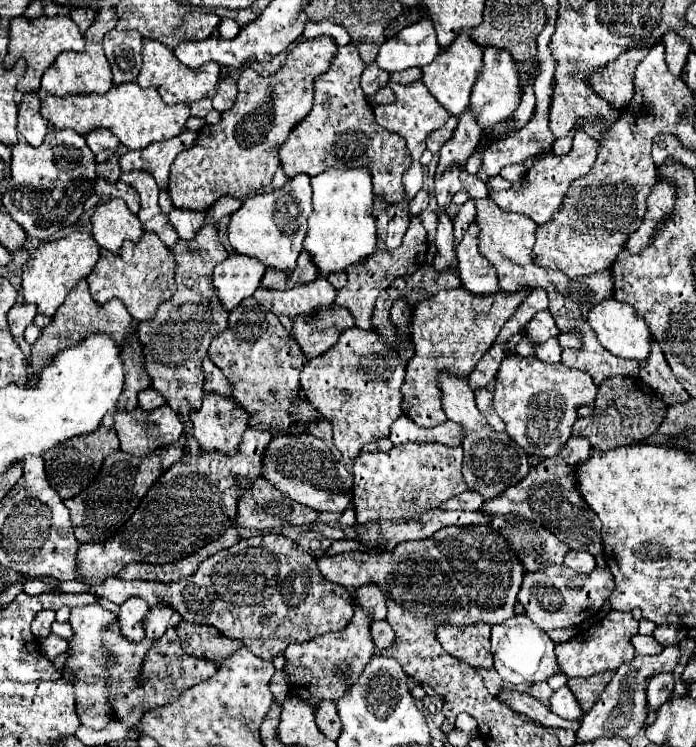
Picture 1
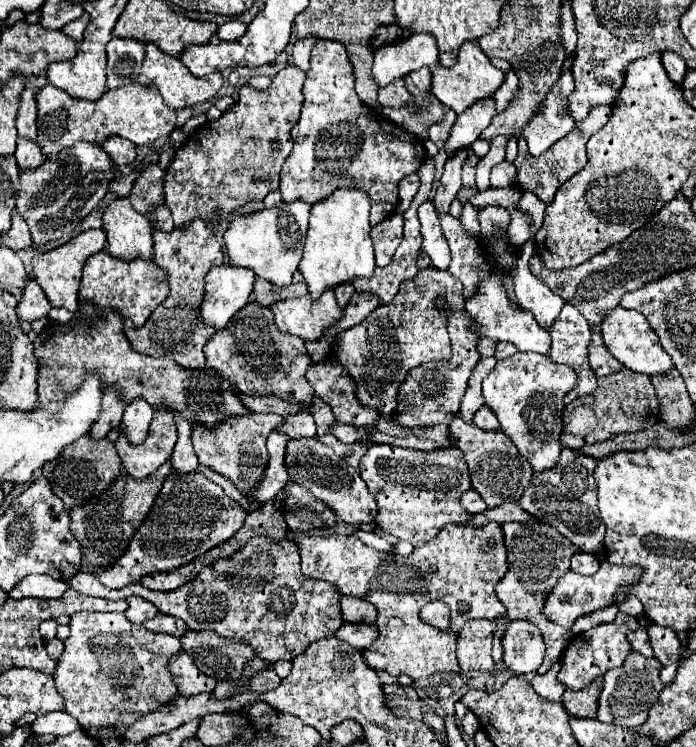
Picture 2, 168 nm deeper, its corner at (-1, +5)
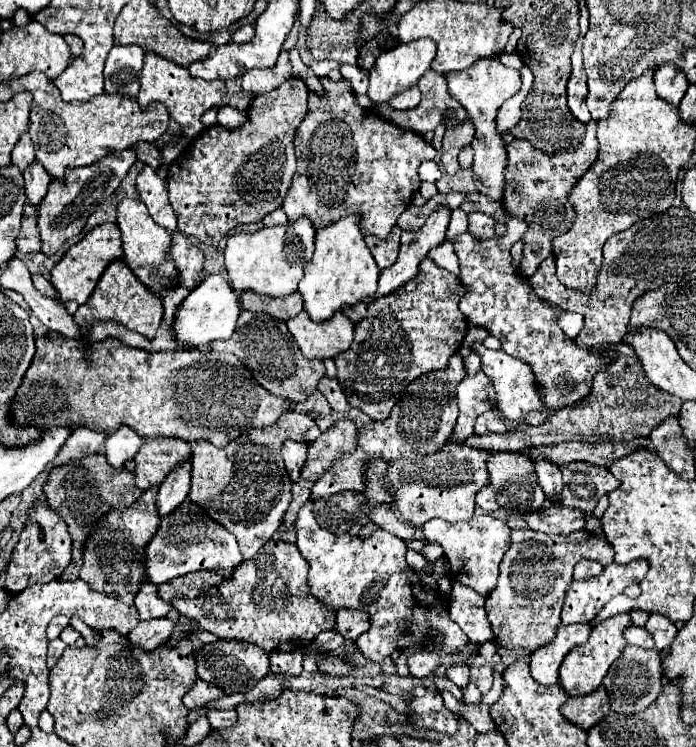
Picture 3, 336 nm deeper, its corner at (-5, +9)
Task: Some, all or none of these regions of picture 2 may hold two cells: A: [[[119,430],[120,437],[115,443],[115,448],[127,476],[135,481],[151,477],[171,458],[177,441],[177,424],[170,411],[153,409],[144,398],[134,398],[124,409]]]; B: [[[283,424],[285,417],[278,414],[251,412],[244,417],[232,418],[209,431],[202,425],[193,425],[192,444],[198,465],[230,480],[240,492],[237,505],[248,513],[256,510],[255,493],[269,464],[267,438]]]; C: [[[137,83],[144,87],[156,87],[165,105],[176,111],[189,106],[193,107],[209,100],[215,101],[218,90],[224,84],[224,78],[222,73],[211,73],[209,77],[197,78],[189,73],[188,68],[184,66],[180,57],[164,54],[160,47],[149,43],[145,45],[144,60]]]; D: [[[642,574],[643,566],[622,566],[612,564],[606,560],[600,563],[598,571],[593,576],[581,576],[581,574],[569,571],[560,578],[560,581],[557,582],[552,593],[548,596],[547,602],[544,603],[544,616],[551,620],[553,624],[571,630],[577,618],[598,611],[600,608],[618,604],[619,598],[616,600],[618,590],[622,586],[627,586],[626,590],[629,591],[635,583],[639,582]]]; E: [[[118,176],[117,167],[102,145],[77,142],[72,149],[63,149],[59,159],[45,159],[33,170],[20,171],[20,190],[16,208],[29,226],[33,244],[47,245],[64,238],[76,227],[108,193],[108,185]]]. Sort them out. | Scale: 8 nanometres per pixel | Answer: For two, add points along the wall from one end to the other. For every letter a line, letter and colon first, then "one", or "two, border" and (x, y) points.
A: two, border (155, 409), (149, 421), (148, 431), (139, 444), (130, 444), (120, 433)
B: one
C: one
D: one
E: one

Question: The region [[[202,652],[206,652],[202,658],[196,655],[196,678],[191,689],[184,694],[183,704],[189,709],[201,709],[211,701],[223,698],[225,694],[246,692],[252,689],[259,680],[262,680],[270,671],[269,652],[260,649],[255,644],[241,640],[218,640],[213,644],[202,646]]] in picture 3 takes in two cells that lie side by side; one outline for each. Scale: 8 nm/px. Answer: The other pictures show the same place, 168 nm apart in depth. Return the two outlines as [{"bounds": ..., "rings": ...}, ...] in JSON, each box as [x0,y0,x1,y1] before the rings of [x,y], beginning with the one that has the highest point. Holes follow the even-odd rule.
[{"bounds":[195,640,271,694],"rings":[[[218,640],[213,644],[202,646],[201,649],[204,649],[202,652],[206,654],[202,658],[199,655],[195,657],[197,675],[201,680],[221,688],[225,694],[246,692],[271,672],[269,652],[265,652],[255,644],[241,640]]]},{"bounds":[183,677,224,709],"rings":[[[199,677],[196,678],[191,689],[187,690],[187,694],[184,694],[183,704],[189,709],[201,709],[203,705],[223,698],[224,695],[221,688],[210,684],[210,682],[205,682]]]}]

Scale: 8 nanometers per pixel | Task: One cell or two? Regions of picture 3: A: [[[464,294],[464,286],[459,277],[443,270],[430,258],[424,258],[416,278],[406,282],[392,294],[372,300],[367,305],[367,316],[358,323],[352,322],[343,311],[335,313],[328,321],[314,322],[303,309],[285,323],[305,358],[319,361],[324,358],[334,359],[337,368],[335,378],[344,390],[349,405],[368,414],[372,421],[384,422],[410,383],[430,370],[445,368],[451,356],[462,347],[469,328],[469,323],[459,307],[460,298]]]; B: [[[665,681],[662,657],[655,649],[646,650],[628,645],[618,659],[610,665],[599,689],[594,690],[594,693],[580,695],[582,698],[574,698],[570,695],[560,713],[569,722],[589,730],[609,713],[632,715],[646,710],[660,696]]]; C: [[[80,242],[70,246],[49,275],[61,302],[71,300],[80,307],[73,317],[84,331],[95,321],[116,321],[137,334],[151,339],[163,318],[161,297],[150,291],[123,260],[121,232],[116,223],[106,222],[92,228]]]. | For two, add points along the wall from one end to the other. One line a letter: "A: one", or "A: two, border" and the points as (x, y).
A: two, border (355, 323), (353, 325), (351, 344), (333, 358)
B: two, border (602, 685), (605, 687), (611, 712)
C: two, border (122, 259), (114, 259), (103, 270), (89, 298), (80, 305)

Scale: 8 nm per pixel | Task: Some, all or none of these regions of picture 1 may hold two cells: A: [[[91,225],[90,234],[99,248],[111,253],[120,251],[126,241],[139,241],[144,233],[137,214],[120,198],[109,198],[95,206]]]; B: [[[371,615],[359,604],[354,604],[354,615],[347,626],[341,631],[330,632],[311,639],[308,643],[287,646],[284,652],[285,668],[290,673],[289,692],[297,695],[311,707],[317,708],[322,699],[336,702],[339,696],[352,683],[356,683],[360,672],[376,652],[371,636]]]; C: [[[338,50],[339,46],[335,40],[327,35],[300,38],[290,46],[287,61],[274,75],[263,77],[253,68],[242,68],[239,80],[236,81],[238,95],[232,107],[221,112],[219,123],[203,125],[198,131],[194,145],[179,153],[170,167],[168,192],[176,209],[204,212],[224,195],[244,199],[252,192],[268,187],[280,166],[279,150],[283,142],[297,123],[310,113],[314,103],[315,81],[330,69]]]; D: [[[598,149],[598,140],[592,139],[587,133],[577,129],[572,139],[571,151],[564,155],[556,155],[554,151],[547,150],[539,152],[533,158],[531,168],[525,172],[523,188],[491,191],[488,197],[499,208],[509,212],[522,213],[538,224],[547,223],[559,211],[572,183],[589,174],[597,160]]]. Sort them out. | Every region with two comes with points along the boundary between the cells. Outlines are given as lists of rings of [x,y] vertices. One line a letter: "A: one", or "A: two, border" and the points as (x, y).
A: one
B: one
C: one
D: one

